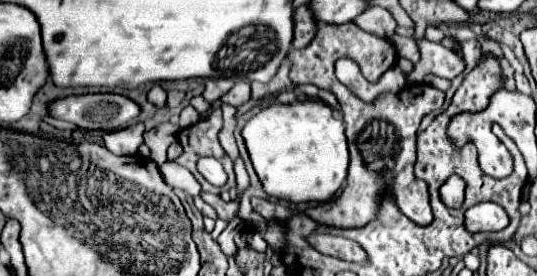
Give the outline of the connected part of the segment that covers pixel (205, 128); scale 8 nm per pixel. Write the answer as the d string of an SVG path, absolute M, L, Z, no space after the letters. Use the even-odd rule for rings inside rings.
M213 109L213 113L207 117L207 119L201 119L197 121L195 125L187 127L185 129L185 135L179 135L181 139L181 145L183 145L183 155L177 159L177 163L181 163L183 167L187 167L191 173L195 176L197 181L201 183L203 191L207 193L223 193L223 191L231 191L235 189L235 173L233 173L233 163L231 159L227 157L227 153L221 149L219 145L219 131L223 127L223 117L221 117L221 109ZM185 139L185 141L183 141ZM201 157L215 157L221 161L221 165L225 167L225 173L229 175L227 183L223 187L213 187L209 185L203 176L197 171L197 161Z

